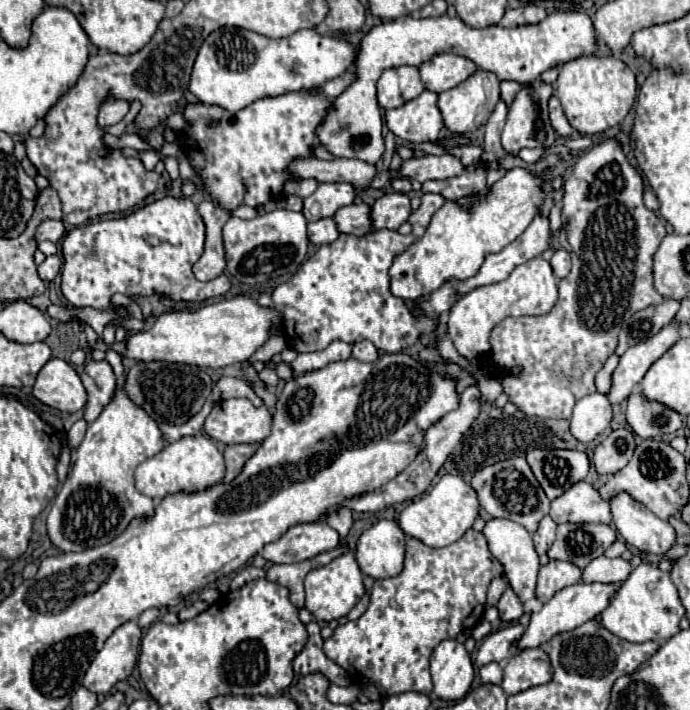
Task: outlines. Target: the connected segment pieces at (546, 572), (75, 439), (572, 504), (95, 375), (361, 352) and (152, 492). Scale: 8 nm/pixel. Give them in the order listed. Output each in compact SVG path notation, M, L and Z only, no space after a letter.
M550 561L548 565L540 567L538 583L536 583L536 599L546 603L552 599L552 595L568 585L578 583L582 577L582 571L574 567L574 563L566 561Z
M84 419L76 421L76 423L70 427L70 431L68 431L68 437L70 437L70 445L72 445L72 447L78 447L78 445L80 445L80 441L84 439L86 427L88 427L88 423L86 423Z
M580 481L572 485L564 495L552 501L550 517L554 523L610 523L610 507L600 493Z
M104 359L104 361L88 361L84 365L84 371L80 373L80 379L88 393L84 419L90 423L102 413L104 405L110 403L116 391L116 375L110 363Z
M360 341L360 343L354 343L352 357L364 363L374 363L378 359L378 349L370 341Z
M202 433L168 443L160 453L156 453L154 457L148 457L136 469L138 491L152 499L162 499L178 491L204 491L220 483L222 479L224 479L224 457L218 451L216 443Z

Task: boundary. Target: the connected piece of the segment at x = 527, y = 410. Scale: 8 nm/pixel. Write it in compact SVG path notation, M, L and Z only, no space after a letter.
M606 139L582 153L562 189L562 229L566 231L566 243L562 243L562 247L572 253L572 271L560 279L560 295L552 311L538 317L506 317L494 327L492 359L488 361L494 373L506 373L506 369L514 365L524 367L520 375L506 375L502 379L504 391L524 415L544 419L570 419L574 403L596 391L594 375L608 355L614 353L622 321L644 307L664 301L664 297L654 289L652 255L666 235L666 227L654 211L644 207L642 177L628 163L622 147L614 139Z

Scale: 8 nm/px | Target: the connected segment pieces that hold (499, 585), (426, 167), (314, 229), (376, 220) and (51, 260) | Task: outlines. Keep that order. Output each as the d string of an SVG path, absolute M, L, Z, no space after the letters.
M496 577L496 579L490 583L490 587L488 587L486 607L492 607L492 605L496 605L496 603L498 603L498 599L500 599L502 591L506 589L506 585L508 585L508 579L506 579L506 577Z
M450 153L424 155L420 159L408 159L402 163L402 175L418 183L424 183L428 179L450 179L460 175L462 171L464 171L462 161Z
M318 219L314 223L308 223L308 239L314 245L324 245L324 243L332 243L338 237L338 229L334 219Z
M390 193L382 195L374 201L370 219L372 227L378 229L392 229L396 231L402 223L406 223L410 217L410 199L404 193Z
M56 255L46 257L46 261L42 265L38 265L38 275L42 281L52 281L60 271L60 259Z

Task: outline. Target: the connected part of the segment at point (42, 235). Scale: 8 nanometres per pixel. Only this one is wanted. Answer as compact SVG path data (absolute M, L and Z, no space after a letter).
M46 219L46 221L42 221L42 223L38 225L34 239L36 239L36 241L44 241L44 239L48 239L48 241L54 241L54 243L56 243L56 241L62 239L64 233L66 233L66 231L64 231L62 221Z

